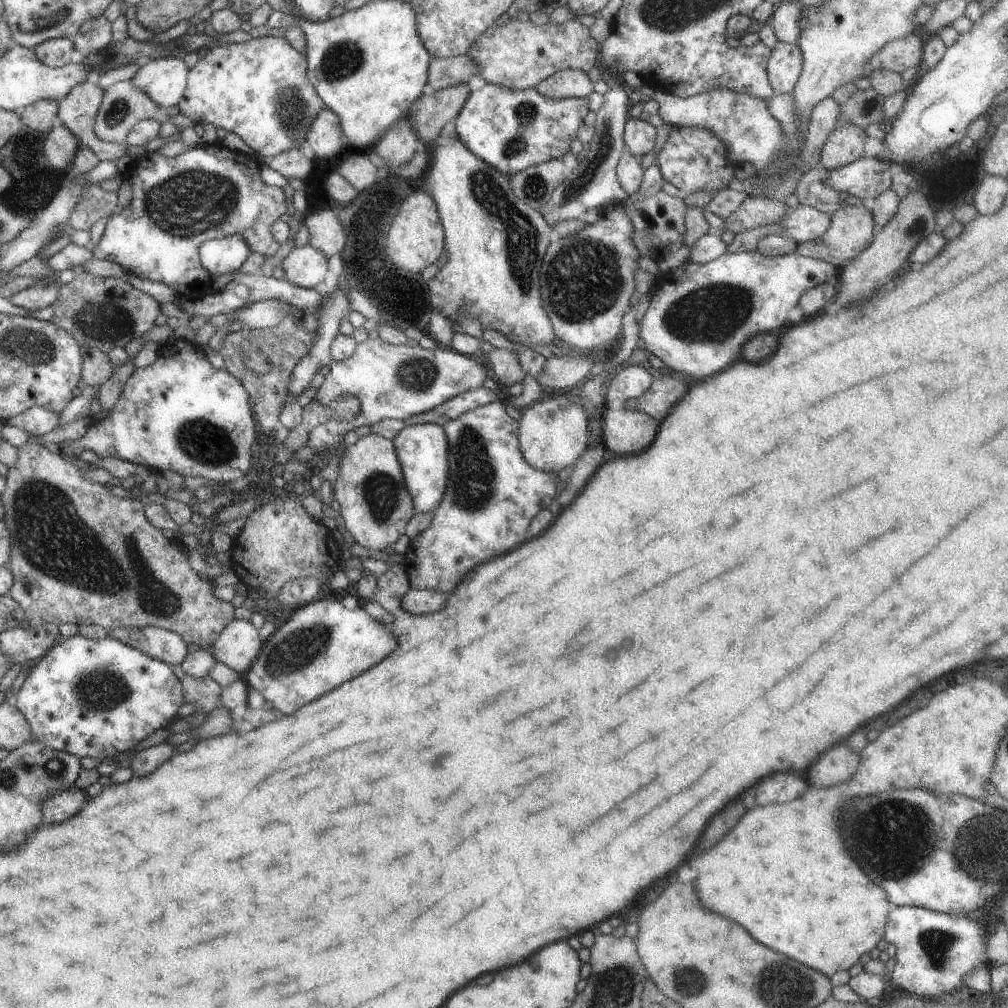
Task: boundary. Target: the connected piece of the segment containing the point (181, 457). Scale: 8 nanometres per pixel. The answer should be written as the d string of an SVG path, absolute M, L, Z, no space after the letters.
M178 337L160 347L156 362L135 370L104 420L94 420L84 436L62 442L59 447L61 454L70 459L80 460L82 451L92 450L102 459L115 457L127 460L154 473L174 472L182 477L200 476L215 483L232 482L253 473L251 453L257 424L254 424L250 410L250 397L245 386L233 374L212 367L202 347Z

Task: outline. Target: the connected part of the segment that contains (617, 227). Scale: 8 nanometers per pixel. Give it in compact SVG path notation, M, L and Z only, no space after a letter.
M623 206L602 207L600 210L594 224L584 226L576 234L551 241L541 262L539 282L542 306L551 320L560 347L588 352L604 346L614 348L620 339L622 317L630 307L636 290L636 270L639 269L638 259L641 256L632 242L632 222L628 220Z

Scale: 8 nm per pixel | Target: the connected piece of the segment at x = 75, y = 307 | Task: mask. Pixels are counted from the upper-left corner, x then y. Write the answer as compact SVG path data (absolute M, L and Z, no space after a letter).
M78 272L69 284L62 283L58 298L51 306L50 324L70 334L82 349L100 350L102 354L116 347L124 348L147 335L161 314L159 303L152 296L137 290L124 278L98 277L86 272Z

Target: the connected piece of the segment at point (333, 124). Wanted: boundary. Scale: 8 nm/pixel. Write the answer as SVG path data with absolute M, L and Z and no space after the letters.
M327 107L320 108L316 118L312 118L312 125L306 132L305 142L320 160L330 160L342 152L346 152L346 144L340 140L342 136L340 120Z

